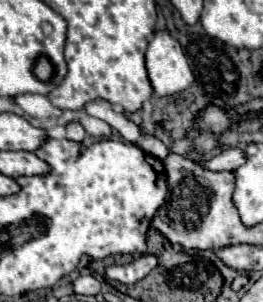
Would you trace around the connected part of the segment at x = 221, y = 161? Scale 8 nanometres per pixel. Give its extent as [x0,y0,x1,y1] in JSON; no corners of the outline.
[200,148,246,170]

